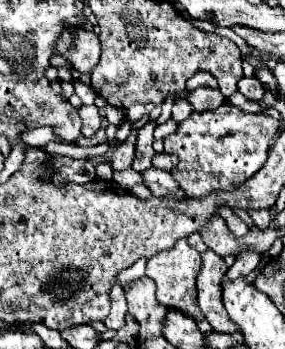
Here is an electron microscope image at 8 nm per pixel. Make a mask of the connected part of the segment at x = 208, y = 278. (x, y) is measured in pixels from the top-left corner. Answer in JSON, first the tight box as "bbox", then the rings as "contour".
{"bbox":[197,249,237,333],"contour":[[[211,249],[201,253],[201,259],[203,259],[203,269],[197,277],[197,303],[205,313],[207,321],[211,323],[213,331],[233,333],[237,325],[227,317],[227,311],[223,309],[223,303],[221,303],[221,289],[219,289],[221,279],[227,271],[227,265]]]}

